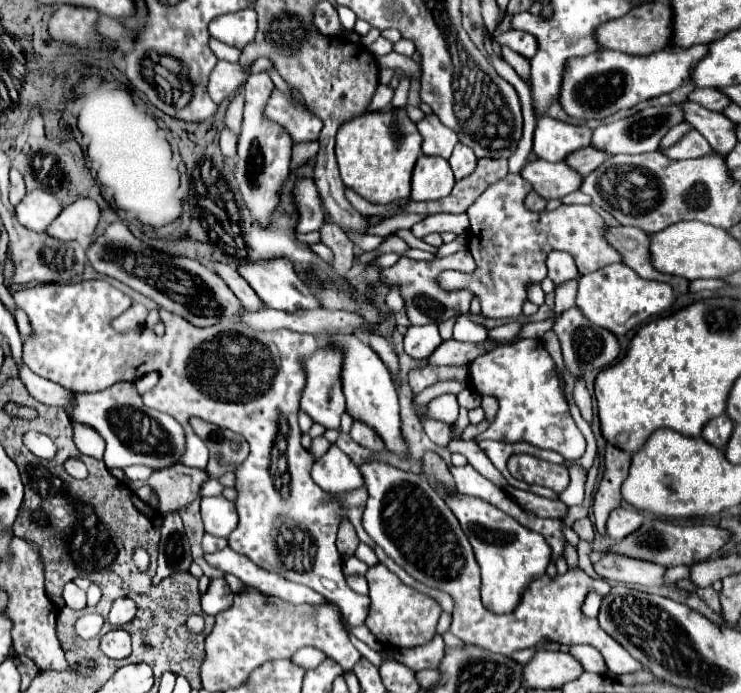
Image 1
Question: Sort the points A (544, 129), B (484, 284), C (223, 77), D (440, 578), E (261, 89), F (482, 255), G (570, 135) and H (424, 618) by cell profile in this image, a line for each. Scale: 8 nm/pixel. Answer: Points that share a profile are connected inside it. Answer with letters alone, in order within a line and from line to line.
A G
B F
C
D
E
H

